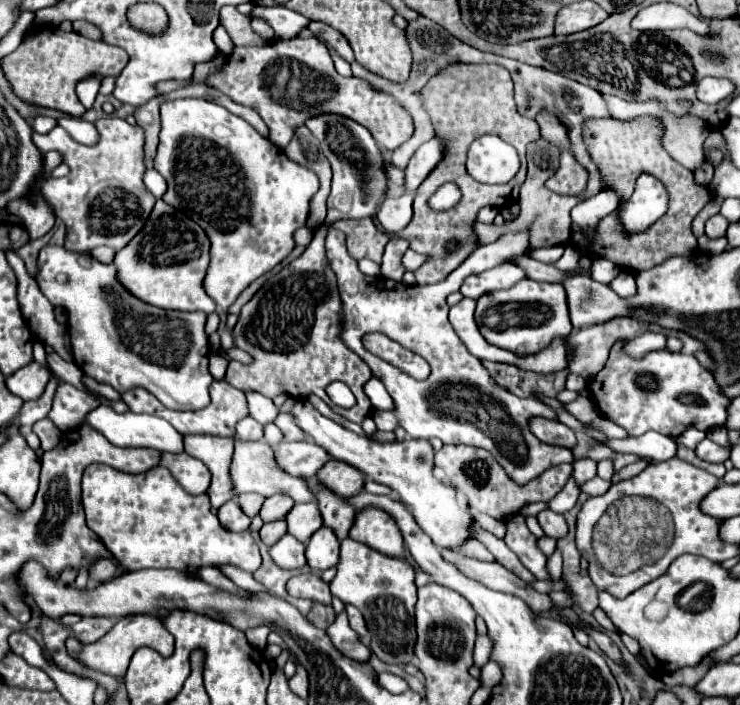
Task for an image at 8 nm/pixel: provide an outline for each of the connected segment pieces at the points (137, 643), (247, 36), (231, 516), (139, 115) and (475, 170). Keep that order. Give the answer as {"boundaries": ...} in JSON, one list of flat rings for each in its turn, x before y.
{"boundaries":[[[127,615,125,619,119,619,115,623,115,627,105,635,101,637,97,643,91,643,91,645,81,645,77,639,69,637,65,641,67,651,75,657,79,657,87,667,91,669,97,669,97,671,103,671,103,673,109,673,113,677,123,677,125,675,125,669,129,665,129,659,131,655,135,653,135,647,141,647,141,645,147,645,147,647,153,647,161,657,169,657,173,655,173,649,175,649,175,639,173,635,165,629,163,625,163,619,159,615]],[[223,7,221,9,221,25,229,31,231,39,235,45,257,45,257,47,265,47,271,41,269,39,261,39,255,31,251,31,251,23,245,15,241,15,235,7]],[[227,501,225,505,221,505,217,515,219,515,221,525,227,527,229,531,245,531,245,529,249,529,251,519,241,511,241,507,237,507,237,501]],[[171,95,156,97,135,109,135,119,145,129,145,165,147,165,147,169,153,167,153,159,157,153,157,139,159,139,159,129,161,129,159,109,165,99,171,99]],[[481,135,467,151,467,171,479,183,511,181,519,171,519,157,513,145,497,135]]]}

